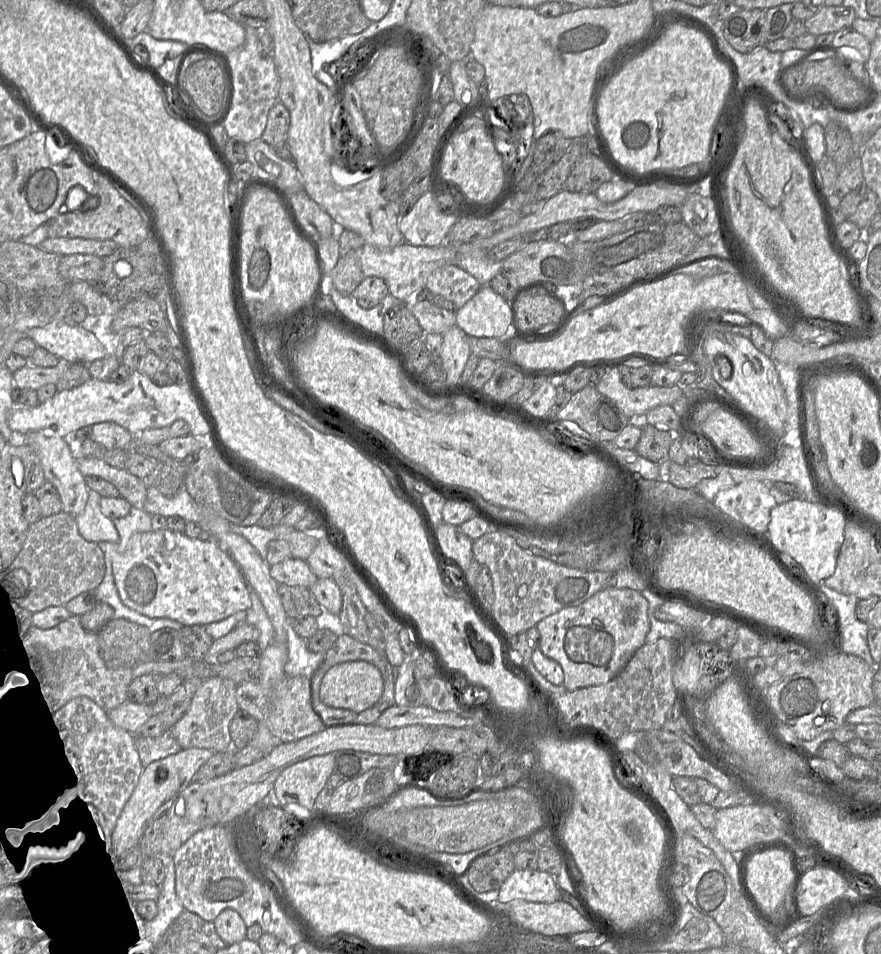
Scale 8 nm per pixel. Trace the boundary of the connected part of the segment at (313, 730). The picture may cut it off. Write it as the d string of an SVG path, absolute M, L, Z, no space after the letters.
M286 677L269 695L258 682L236 686L236 701L239 712L246 713L257 722L266 721L281 743L294 742L322 731L325 726L315 713L311 701L310 678Z

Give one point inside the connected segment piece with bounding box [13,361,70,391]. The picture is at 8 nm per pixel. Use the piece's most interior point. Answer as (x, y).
(28, 377)

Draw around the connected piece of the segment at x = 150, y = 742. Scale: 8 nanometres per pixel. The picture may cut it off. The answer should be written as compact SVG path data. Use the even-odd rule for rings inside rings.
M169 730L156 739L135 737L134 742L143 769L154 762L175 755L181 750Z

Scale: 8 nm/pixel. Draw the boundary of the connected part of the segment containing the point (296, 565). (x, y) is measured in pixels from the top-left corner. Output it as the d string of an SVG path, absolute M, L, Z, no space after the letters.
M288 558L270 567L271 577L279 584L310 588L318 577L302 559Z

